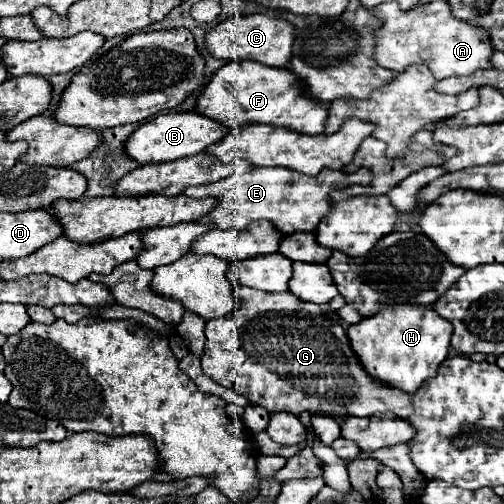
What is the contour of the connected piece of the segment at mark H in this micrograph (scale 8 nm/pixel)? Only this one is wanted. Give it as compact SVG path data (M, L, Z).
M396 305L396 309L384 309L384 313L368 317L368 321L362 319L348 327L346 335L360 365L372 379L412 395L426 379L436 377L440 363L448 357L452 325L436 317L432 307Z

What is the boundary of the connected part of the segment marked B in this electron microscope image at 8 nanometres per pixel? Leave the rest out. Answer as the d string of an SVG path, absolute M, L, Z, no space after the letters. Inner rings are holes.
M188 111L188 113L166 113L166 115L158 115L156 119L140 125L126 139L124 153L130 159L140 161L140 165L166 163L166 161L172 161L172 159L180 159L180 157L188 157L188 155L196 155L196 153L204 151L208 145L216 143L228 131L230 129L226 125L220 125L218 121L212 121L212 119L208 119L204 115L198 115L194 111Z

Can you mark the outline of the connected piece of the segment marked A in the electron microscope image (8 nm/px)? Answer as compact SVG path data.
M388 1L376 5L372 11L382 21L382 27L376 29L374 49L374 61L380 67L400 73L408 65L424 63L436 79L446 79L458 75L472 75L474 71L488 69L490 65L490 55L494 53L494 49L492 45L488 45L488 33L480 27L472 27L466 21L454 19L446 1L418 5L410 11L402 11L396 1Z

